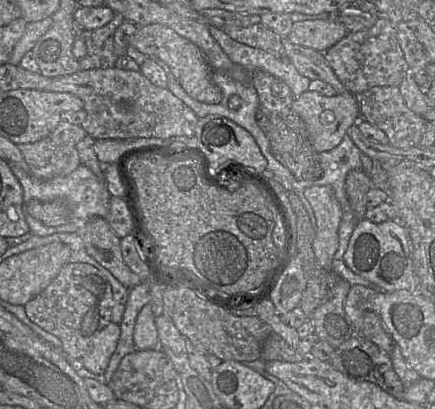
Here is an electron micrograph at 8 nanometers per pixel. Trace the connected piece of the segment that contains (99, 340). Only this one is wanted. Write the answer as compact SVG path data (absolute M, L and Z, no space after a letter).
M110 322L92 340L80 363L90 372L102 375L120 337L119 324Z

